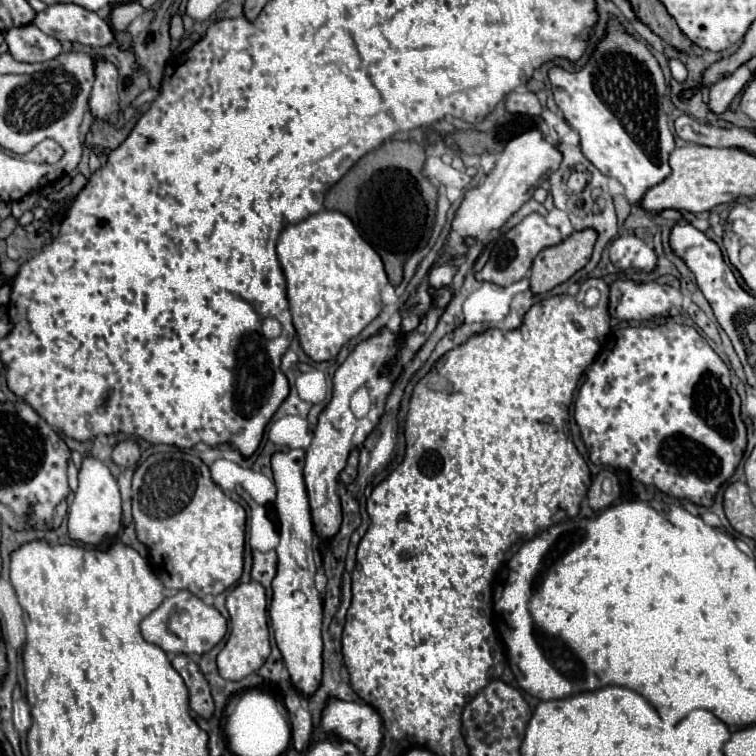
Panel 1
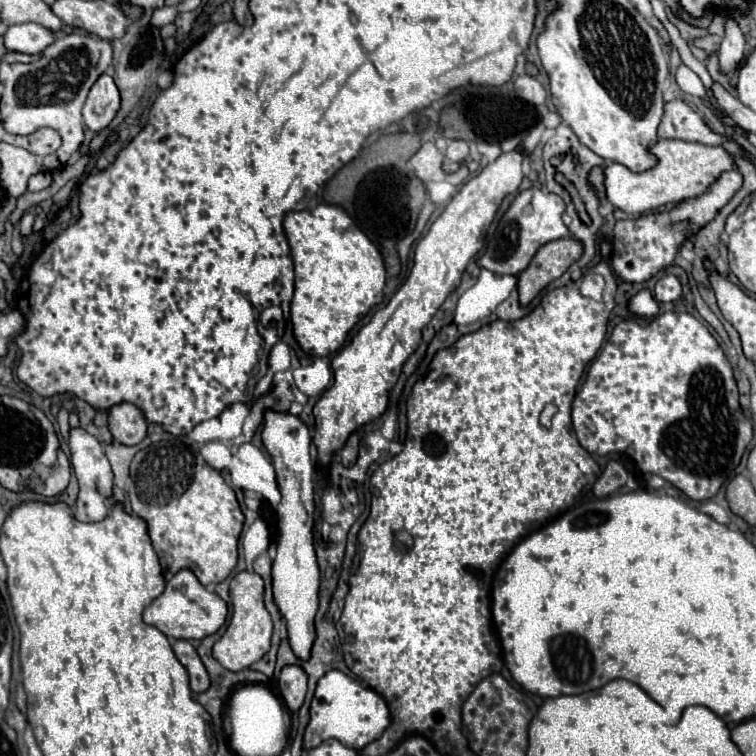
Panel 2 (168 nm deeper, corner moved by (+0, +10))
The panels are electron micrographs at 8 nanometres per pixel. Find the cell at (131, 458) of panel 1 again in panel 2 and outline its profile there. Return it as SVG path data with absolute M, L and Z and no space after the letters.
M119 404L109 410L109 430L125 446L135 446L147 436L147 422L133 404Z

